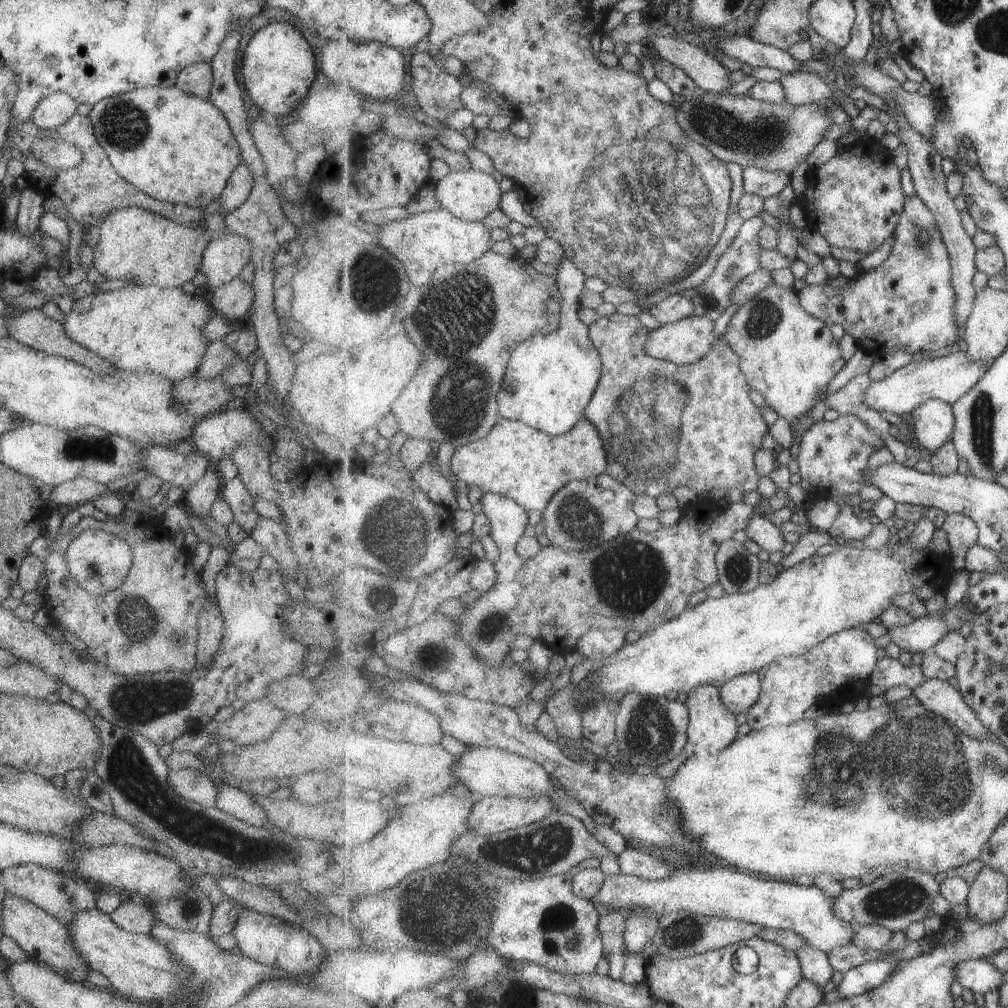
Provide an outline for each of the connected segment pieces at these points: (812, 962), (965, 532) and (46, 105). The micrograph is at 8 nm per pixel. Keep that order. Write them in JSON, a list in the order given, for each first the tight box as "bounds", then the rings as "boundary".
[{"bounds":[798,947,834,988],"boundary":[[[806,947],[798,954],[801,956],[803,973],[806,979],[812,979],[820,988],[828,986],[834,976],[834,966],[830,955],[823,950]]]},{"bounds":[942,513,981,570],"boundary":[[[962,513],[947,515],[942,527],[948,534],[953,547],[951,557],[956,570],[966,568],[966,554],[968,550],[979,542],[981,528],[977,520]]]},{"bounds":[31,91,79,130],"boundary":[[[54,91],[38,102],[31,119],[41,130],[53,130],[76,113],[78,105],[79,102],[72,96],[65,92]]]}]

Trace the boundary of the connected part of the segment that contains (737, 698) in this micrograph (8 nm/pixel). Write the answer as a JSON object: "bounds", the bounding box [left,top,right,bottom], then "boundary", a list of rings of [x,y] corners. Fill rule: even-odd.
{"bounds":[721,673,763,712],"boundary":[[[746,673],[730,680],[721,687],[723,699],[732,712],[749,712],[761,699],[763,691],[762,676],[758,673]]]}

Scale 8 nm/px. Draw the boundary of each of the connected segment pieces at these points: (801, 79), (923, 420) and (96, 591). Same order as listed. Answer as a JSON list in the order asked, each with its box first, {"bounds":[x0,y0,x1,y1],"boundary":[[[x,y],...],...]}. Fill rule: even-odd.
[{"bounds":[781,73,834,105],"boundary":[[[787,73],[781,80],[787,88],[789,102],[795,105],[820,104],[834,97],[834,90],[828,80],[818,73]]]},{"bounds":[912,399,957,455],"boundary":[[[932,399],[922,404],[912,414],[916,437],[933,455],[946,444],[947,440],[953,439],[957,416],[952,403]]]},{"bounds":[66,530,133,595],"boundary":[[[104,530],[82,531],[66,551],[68,568],[75,581],[91,595],[105,595],[126,582],[133,565],[132,547],[119,536]]]}]

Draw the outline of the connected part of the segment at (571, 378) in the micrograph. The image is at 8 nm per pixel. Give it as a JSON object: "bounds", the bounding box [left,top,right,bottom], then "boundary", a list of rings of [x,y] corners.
{"bounds":[499,256,604,436],"boundary":[[[568,256],[558,270],[565,296],[562,326],[549,335],[536,335],[520,344],[513,352],[499,396],[502,417],[524,421],[556,436],[570,432],[586,417],[604,371],[603,356],[580,314],[580,296],[590,276]]]}

